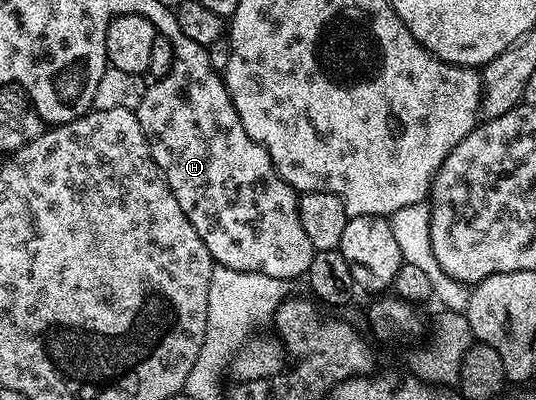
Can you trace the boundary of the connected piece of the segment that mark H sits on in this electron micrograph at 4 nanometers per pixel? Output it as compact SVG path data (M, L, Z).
M192 37L178 39L178 43L172 43L172 49L174 50L172 69L163 79L155 79L147 86L142 98L142 106L137 108L136 114L139 121L142 122L144 137L148 141L152 157L162 171L162 175L168 181L168 185L174 190L174 196L180 205L180 209L184 209L184 217L188 217L188 221L192 221L192 229L196 229L196 233L200 233L200 241L204 241L208 253L213 257L217 266L236 269L237 271L251 271L252 273L291 281L297 280L297 275L305 276L312 265L315 249L312 241L308 241L308 233L304 233L304 225L300 225L299 192L288 186L280 178L277 169L274 167L272 157L268 157L268 153L263 147L256 141L252 141L252 137L248 137L248 133L236 113L236 105L232 105L232 97L226 88L225 78L216 69L212 69L209 50L201 47L196 41L192 41Z

